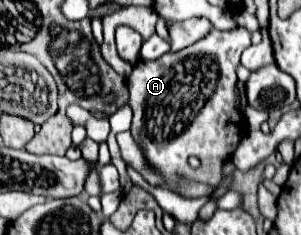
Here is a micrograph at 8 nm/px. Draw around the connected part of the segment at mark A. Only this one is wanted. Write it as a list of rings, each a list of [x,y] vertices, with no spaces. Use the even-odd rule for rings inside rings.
[[[236,27],[232,31],[218,31],[212,29],[204,39],[198,43],[178,51],[178,53],[166,53],[160,59],[154,61],[138,61],[138,65],[132,71],[132,93],[130,93],[130,107],[134,111],[132,119],[132,137],[138,141],[140,149],[146,153],[148,165],[152,169],[158,169],[162,177],[166,177],[166,185],[176,191],[178,181],[198,181],[206,183],[212,189],[218,187],[218,181],[222,181],[222,165],[228,163],[234,149],[240,145],[242,137],[246,137],[246,121],[242,111],[236,107],[236,67],[240,65],[242,51],[250,45],[250,33],[242,27]],[[188,157],[200,157],[202,165],[200,169],[188,167]]]

